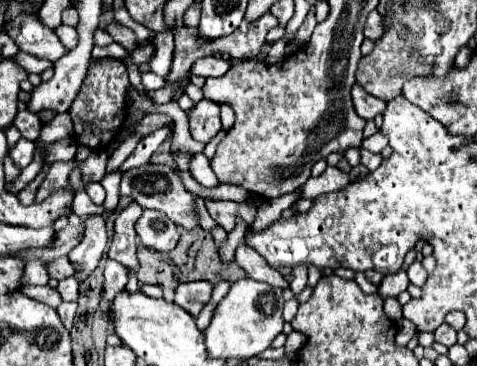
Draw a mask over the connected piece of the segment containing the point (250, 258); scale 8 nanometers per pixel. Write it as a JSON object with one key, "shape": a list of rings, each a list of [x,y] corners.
{"shape":[[[240,244],[240,246],[236,248],[235,260],[246,270],[246,274],[248,274],[250,278],[260,280],[260,282],[266,282],[266,284],[276,286],[276,288],[282,288],[282,290],[288,288],[286,278],[284,278],[278,270],[270,268],[270,266],[266,264],[266,260],[264,260],[256,250],[248,248],[246,244]]]}

